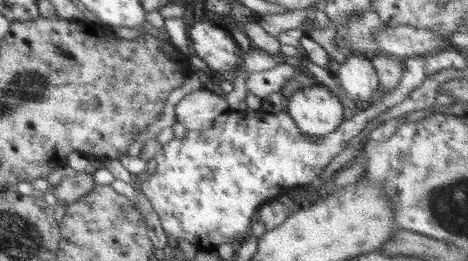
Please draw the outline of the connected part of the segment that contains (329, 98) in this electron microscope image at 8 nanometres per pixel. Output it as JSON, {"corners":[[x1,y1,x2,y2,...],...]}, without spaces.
{"corners":[[326,86,299,89,288,100,288,115,307,139,321,139,345,122,341,98]]}

